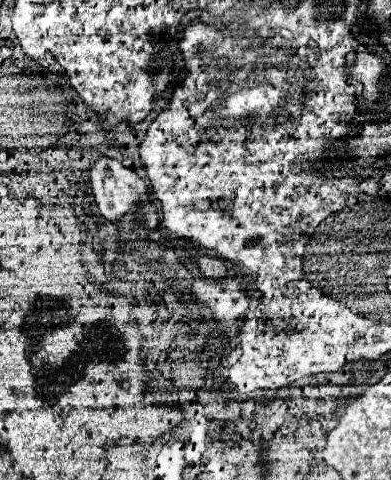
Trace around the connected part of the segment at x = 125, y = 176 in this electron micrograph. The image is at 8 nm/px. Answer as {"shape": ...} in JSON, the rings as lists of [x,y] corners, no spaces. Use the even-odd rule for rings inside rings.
{"shape":[[[99,156],[93,162],[93,168],[89,172],[91,176],[91,184],[93,184],[93,194],[99,206],[99,212],[109,220],[109,222],[119,222],[123,216],[127,214],[141,214],[141,222],[147,230],[155,230],[159,226],[159,216],[157,216],[157,208],[151,202],[151,194],[147,184],[137,176],[135,170],[125,168],[121,162]],[[141,206],[141,208],[137,208]]]}

